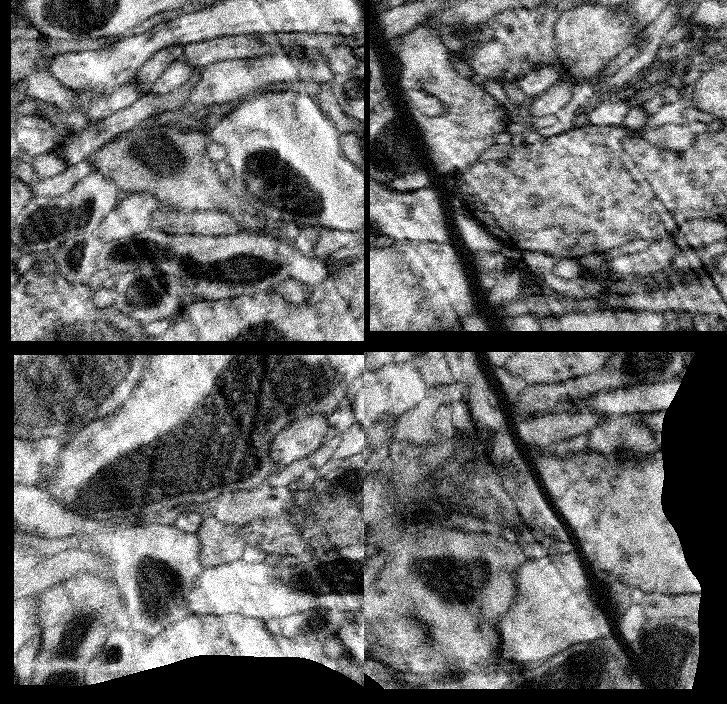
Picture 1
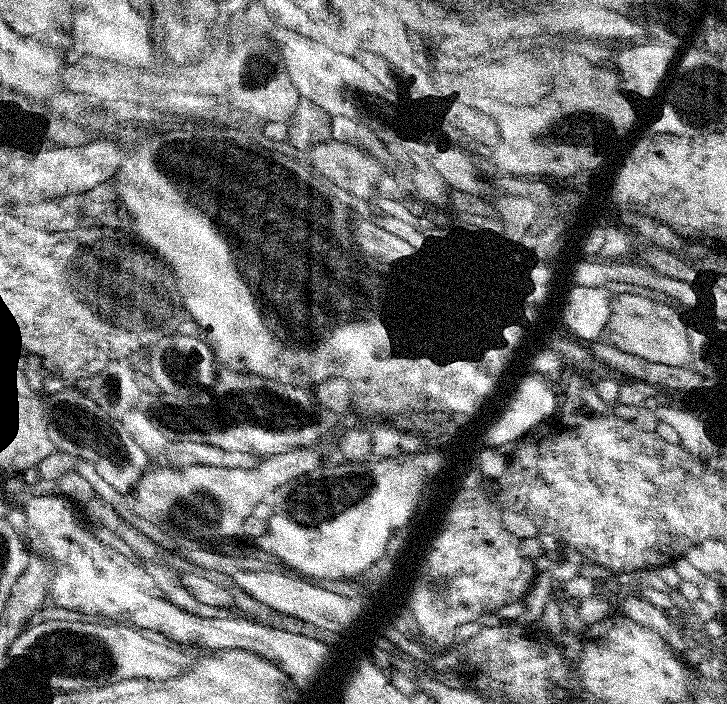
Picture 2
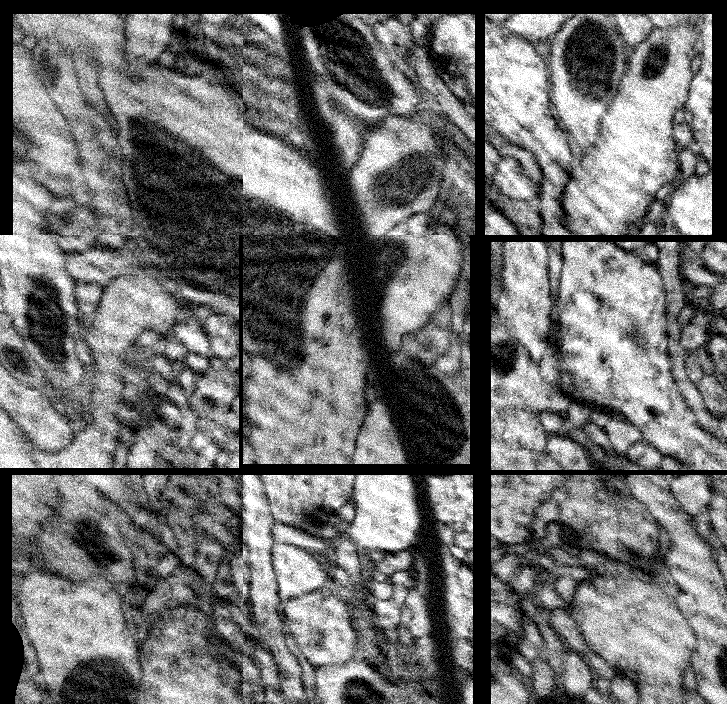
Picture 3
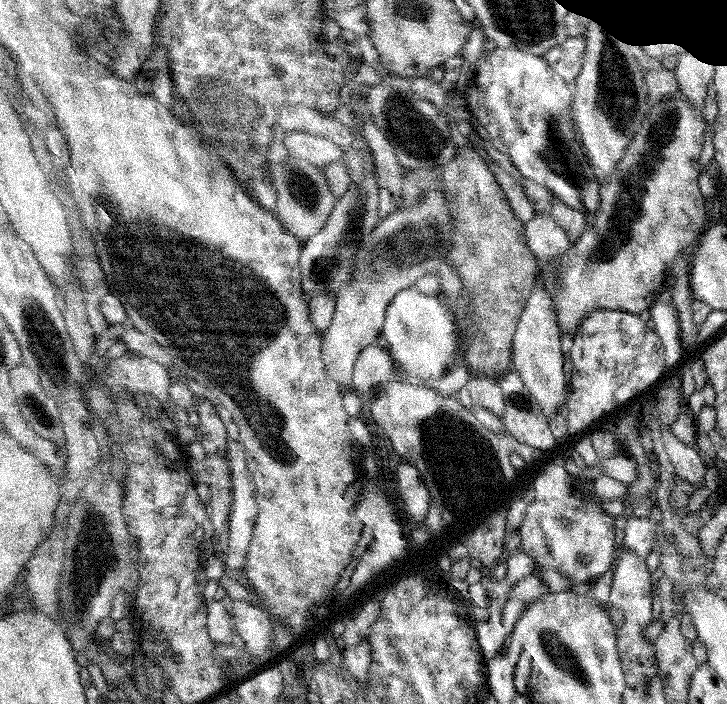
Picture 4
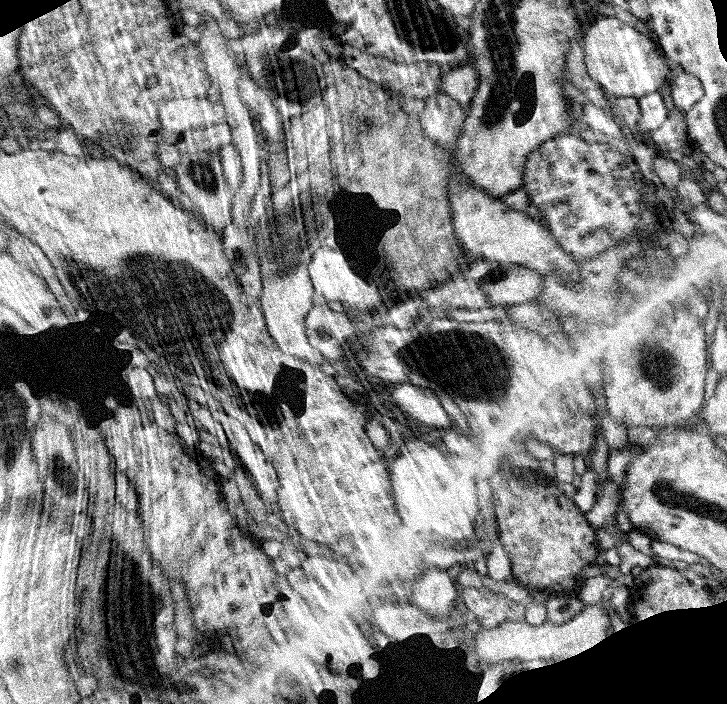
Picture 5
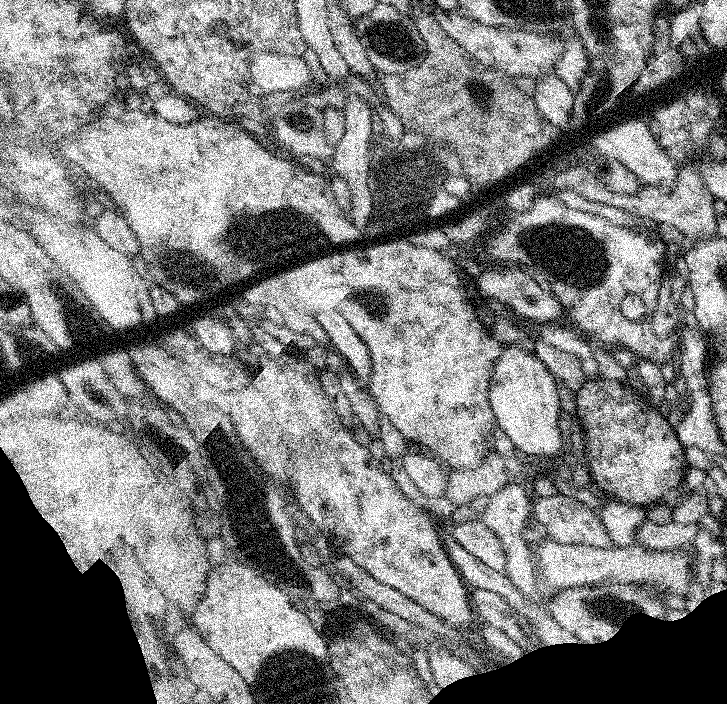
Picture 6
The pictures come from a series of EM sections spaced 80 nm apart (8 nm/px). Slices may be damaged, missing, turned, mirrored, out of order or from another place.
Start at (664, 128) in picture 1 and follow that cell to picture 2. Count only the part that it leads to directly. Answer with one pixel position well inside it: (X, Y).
(710, 558)

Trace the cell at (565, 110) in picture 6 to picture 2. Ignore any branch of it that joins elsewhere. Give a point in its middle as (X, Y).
(204, 591)

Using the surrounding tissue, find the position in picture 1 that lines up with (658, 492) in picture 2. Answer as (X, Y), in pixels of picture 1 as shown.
(626, 192)

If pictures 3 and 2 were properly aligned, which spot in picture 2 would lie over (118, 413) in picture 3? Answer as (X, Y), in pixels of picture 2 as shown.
(472, 180)

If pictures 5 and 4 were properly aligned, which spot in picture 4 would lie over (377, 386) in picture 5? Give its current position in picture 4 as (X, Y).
(386, 449)

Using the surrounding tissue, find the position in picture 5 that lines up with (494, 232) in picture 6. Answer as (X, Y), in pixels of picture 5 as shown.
(374, 351)

